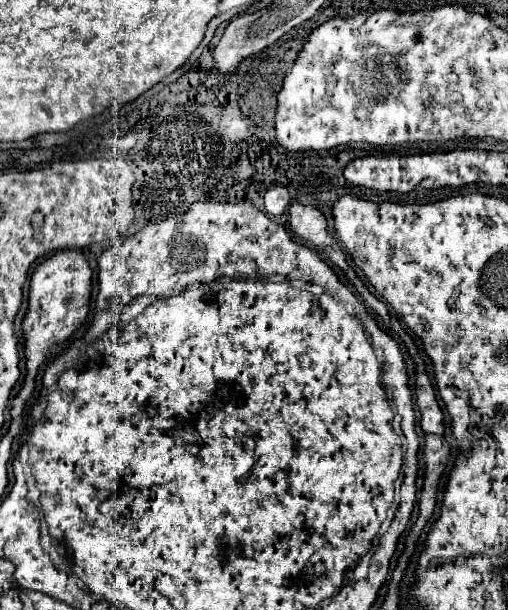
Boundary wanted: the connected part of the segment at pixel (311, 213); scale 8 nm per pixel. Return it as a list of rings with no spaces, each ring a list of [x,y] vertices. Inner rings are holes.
[[[293,203],[289,207],[289,215],[291,215],[291,221],[289,221],[291,231],[297,237],[301,237],[305,243],[315,247],[317,251],[325,253],[325,257],[331,263],[335,263],[347,277],[357,277],[357,273],[347,265],[345,253],[341,251],[337,239],[327,233],[327,221],[319,209],[311,205]]]

